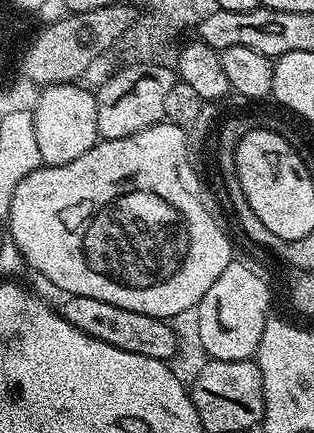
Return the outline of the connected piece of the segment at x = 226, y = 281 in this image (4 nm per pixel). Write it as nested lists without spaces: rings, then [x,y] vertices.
[[[233,263],[218,275],[218,279],[202,295],[200,304],[194,310],[196,316],[196,333],[200,336],[200,345],[208,352],[207,356],[214,361],[251,361],[255,358],[256,348],[262,339],[262,331],[266,327],[270,310],[268,304],[272,301],[272,293],[268,285],[248,265]]]

